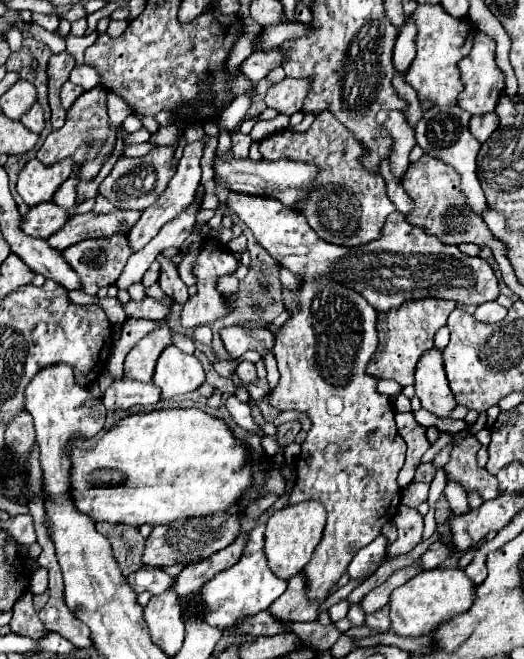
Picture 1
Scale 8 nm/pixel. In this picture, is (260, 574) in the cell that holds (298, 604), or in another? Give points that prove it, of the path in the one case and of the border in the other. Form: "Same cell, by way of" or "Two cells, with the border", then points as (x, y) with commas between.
Two cells, with the border (268, 611), (268, 608), (286, 591), (286, 588), (288, 587), (288, 581)

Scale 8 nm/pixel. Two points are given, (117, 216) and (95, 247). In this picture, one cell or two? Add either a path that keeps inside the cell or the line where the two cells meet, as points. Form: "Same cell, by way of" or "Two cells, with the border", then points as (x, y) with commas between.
Two cells, with the border (62, 253), (62, 250), (65, 250), (68, 246), (73, 246), (78, 242), (82, 242), (82, 240), (110, 237), (112, 234), (123, 231)

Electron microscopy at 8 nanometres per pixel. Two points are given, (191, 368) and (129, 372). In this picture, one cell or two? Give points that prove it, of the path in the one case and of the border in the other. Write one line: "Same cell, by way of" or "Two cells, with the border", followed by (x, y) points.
Two cells, with the border (152, 381), (159, 355), (164, 351), (164, 348), (166, 348), (166, 346), (173, 345)

